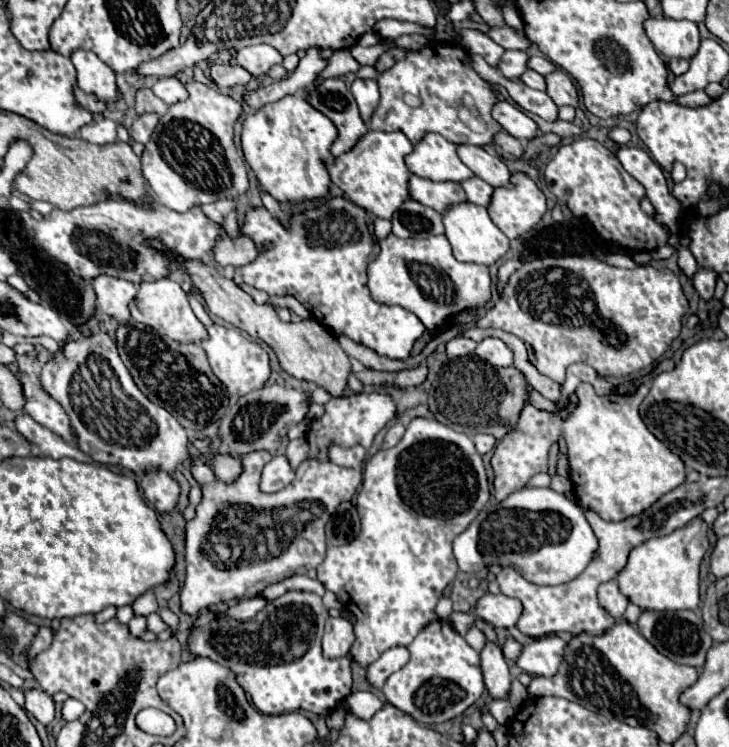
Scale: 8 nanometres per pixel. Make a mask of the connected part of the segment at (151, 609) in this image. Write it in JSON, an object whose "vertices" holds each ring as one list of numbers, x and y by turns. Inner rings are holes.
{"vertices":[[152,591,140,595,140,599,136,599,136,603,132,605,134,609,134,615,150,615,150,613,156,613,158,611,158,603,156,603,156,597]]}

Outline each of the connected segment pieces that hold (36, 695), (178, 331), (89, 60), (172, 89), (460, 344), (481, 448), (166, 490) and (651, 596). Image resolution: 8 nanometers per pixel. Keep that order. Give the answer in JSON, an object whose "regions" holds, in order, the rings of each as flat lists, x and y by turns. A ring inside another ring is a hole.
{"regions":[[[28,689,26,691,26,711,32,713,42,725,48,725,54,719,54,701,42,689]],[[168,277,152,281,152,283,140,283,138,293,132,299,132,303,130,303,130,313,132,313,134,321,144,323,144,325,156,329,160,335,166,335,166,337,176,339,180,343,202,341,208,335,206,329,204,329,204,325,192,313,188,297,182,291,182,287,176,281,170,281]],[[76,49,70,59,78,71,78,87,82,91,94,93,102,101,114,101,120,97,116,91,116,73,96,53]],[[174,75,174,77,158,79,158,81,152,85,152,91,154,91,166,105,172,105,172,103,178,103,178,101,188,99,188,89,186,89,186,85,184,85,176,75]],[[454,337,452,341,446,343,446,353,448,357,464,357,464,355,470,355,474,351,476,343,472,339,466,339,466,337]],[[476,435,476,437,474,437,474,445,476,445,478,453,480,453,480,455,484,455,484,453,488,453,488,451,492,451,492,449,494,449,496,439,494,439,492,435]],[[150,471,144,475,142,479,142,491,146,495,146,499,160,511,172,511,178,503,178,495,180,495,180,487,176,483,176,479,166,473,166,471]],[[696,517,692,519,692,523,676,529,666,537,656,537,634,547,628,555,626,567,618,573,618,587,640,609,654,611,696,609,700,603,698,571,708,547,710,547,708,523,702,517]]]}

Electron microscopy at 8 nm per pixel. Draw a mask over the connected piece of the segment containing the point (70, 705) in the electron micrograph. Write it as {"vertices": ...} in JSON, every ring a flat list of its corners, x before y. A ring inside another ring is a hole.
{"vertices":[[68,699,66,703,64,703,64,707,62,707,62,717,66,719,66,721,72,721,72,719,78,719,82,713,84,713,84,705,78,701,78,699]]}

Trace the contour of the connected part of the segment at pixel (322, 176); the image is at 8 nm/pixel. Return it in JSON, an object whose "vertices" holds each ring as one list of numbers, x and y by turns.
{"vertices":[[286,95,276,103,266,103,244,117,242,123,242,151,262,189,276,201,302,201,324,197,328,193,330,177,324,161,332,157,330,145,336,139,336,127,320,111,312,109,306,99]]}

